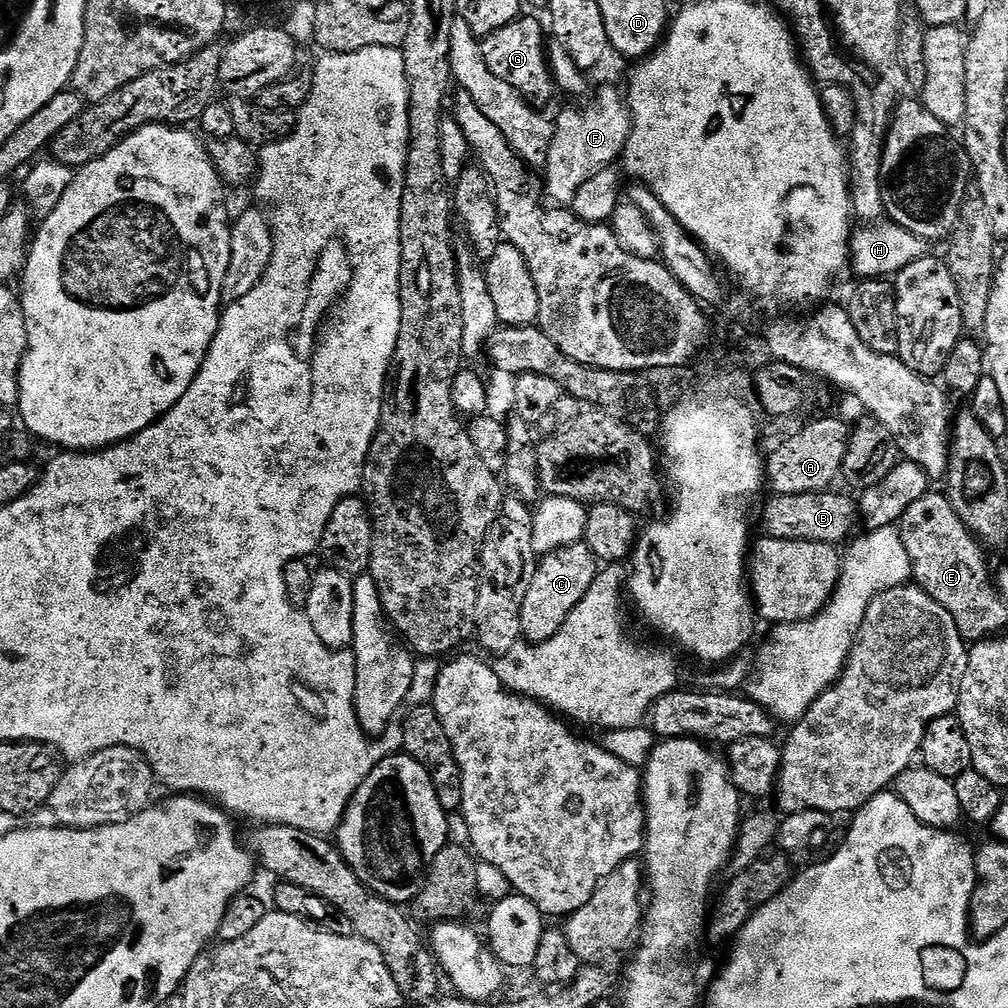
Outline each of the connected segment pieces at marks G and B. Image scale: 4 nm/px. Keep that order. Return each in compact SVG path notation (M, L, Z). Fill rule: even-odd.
M524 14L497 32L483 37L480 45L482 58L486 62L486 66L490 66L490 74L494 74L494 78L502 78L502 82L506 82L506 86L510 86L523 100L527 100L533 106L544 106L540 104L550 103L552 95L557 95L558 92L556 80L552 77L550 52L547 47L544 49L544 30L546 34L544 24L542 26L534 17Z
M836 491L773 495L768 504L767 535L774 540L805 540L815 544L842 545L844 539L847 541L857 531L858 504L855 499L851 500Z

